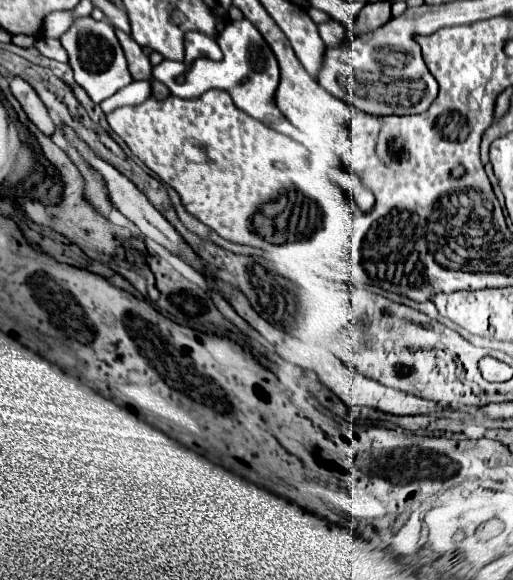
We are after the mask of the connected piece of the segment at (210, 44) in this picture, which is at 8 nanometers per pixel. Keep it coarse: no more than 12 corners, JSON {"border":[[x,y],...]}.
{"border":[[200,32],[185,34],[185,62],[198,56],[222,58],[214,38]]}

